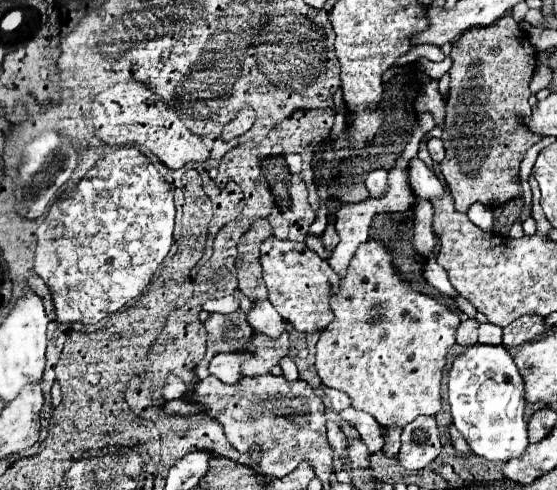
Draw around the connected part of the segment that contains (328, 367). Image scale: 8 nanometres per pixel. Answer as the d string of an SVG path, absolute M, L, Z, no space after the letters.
M367 240L359 246L331 310L335 320L321 334L315 360L325 386L343 390L355 410L369 412L387 428L403 428L421 414L435 416L441 410L441 372L461 322L397 276L383 242Z

